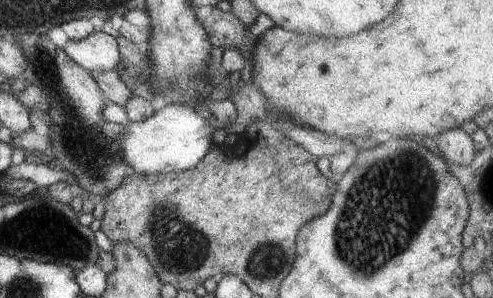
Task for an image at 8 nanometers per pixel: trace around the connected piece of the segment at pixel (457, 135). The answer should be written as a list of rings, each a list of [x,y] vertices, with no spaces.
[[[454,128],[436,137],[438,154],[446,161],[468,168],[477,153],[471,135],[460,128]]]

